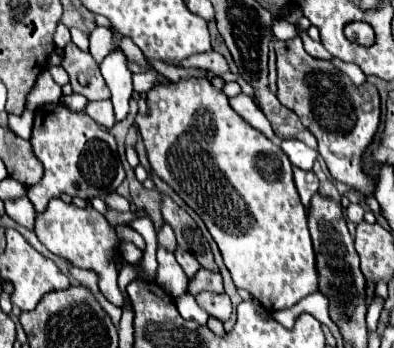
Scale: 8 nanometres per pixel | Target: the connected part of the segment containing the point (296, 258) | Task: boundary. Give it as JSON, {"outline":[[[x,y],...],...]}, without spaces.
{"outline":[[[183,78],[183,80],[177,80],[177,82],[169,82],[169,84],[157,84],[153,86],[149,92],[147,92],[147,114],[145,118],[141,114],[137,114],[135,118],[135,124],[141,132],[141,138],[143,138],[143,144],[145,144],[145,150],[147,150],[147,158],[149,158],[149,164],[153,168],[153,172],[163,178],[199,216],[201,220],[205,222],[207,230],[211,232],[213,240],[217,242],[219,246],[219,252],[223,256],[223,262],[227,266],[227,270],[231,272],[231,278],[235,282],[237,288],[243,288],[247,290],[253,298],[257,298],[261,302],[261,306],[269,312],[275,312],[275,310],[283,310],[283,308],[291,308],[295,306],[301,298],[305,298],[307,294],[313,294],[317,292],[317,270],[315,270],[315,254],[313,254],[313,246],[311,246],[311,236],[309,236],[309,228],[307,228],[307,212],[305,212],[305,206],[301,204],[299,200],[299,194],[297,194],[297,188],[293,184],[293,170],[291,170],[291,162],[287,158],[287,154],[281,150],[281,146],[273,144],[269,138],[265,138],[259,130],[255,130],[253,126],[249,126],[227,102],[227,96],[221,92],[221,90],[215,90],[211,86],[209,80],[205,78]]]}

